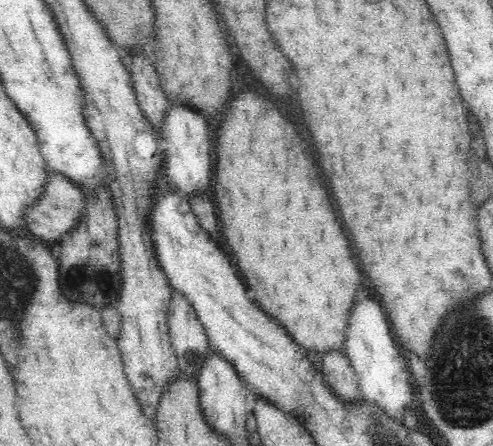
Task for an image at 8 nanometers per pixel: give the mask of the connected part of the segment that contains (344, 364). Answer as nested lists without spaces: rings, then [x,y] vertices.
[[[332,349],[322,355],[322,368],[326,381],[330,383],[334,395],[344,401],[360,399],[358,377],[351,367],[350,359],[344,350]]]

